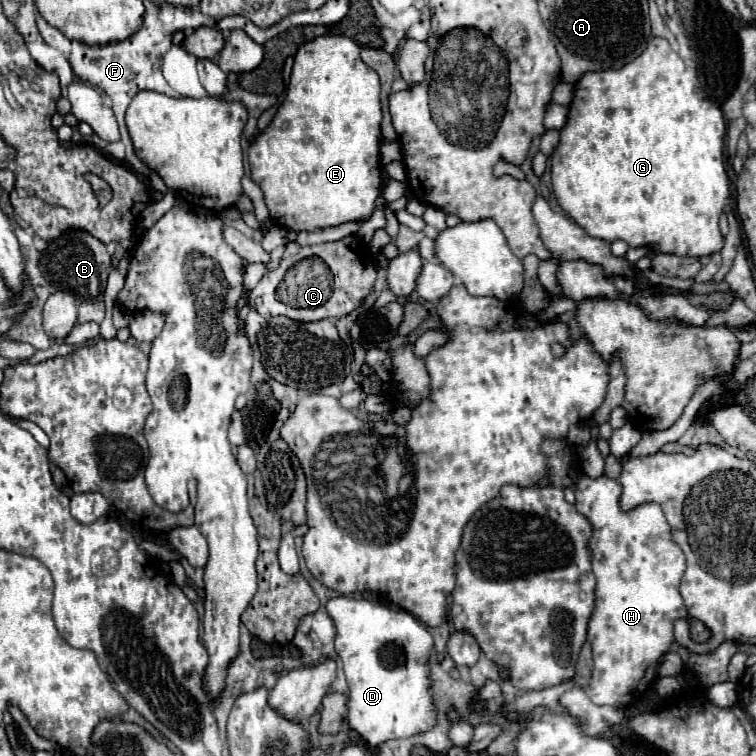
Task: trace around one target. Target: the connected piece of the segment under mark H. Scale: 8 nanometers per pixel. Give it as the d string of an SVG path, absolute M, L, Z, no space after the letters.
M545 440L543 452L549 456L551 484L567 488L577 484L577 510L593 524L593 574L597 578L595 610L589 620L587 640L593 648L593 676L585 690L599 706L627 706L643 694L665 652L673 642L673 622L687 614L679 594L685 572L685 556L671 540L669 524L659 504L643 504L631 512L619 510L621 484L601 476L591 480L573 468L575 456L565 440Z

